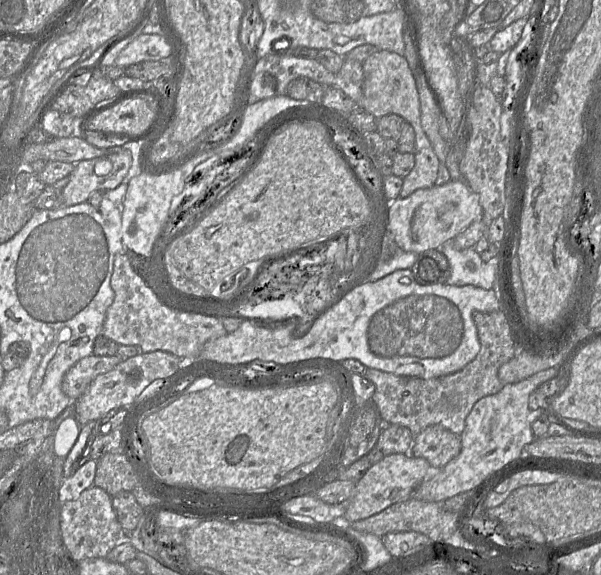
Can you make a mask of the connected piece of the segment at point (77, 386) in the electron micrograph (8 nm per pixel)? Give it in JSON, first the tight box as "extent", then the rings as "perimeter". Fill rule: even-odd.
{"extent":[62,354,127,402],"perimeter":[[[93,354],[80,359],[64,375],[62,381],[64,393],[72,402],[76,402],[98,375],[112,370],[124,360],[127,359],[122,359],[118,355],[96,356]]]}

